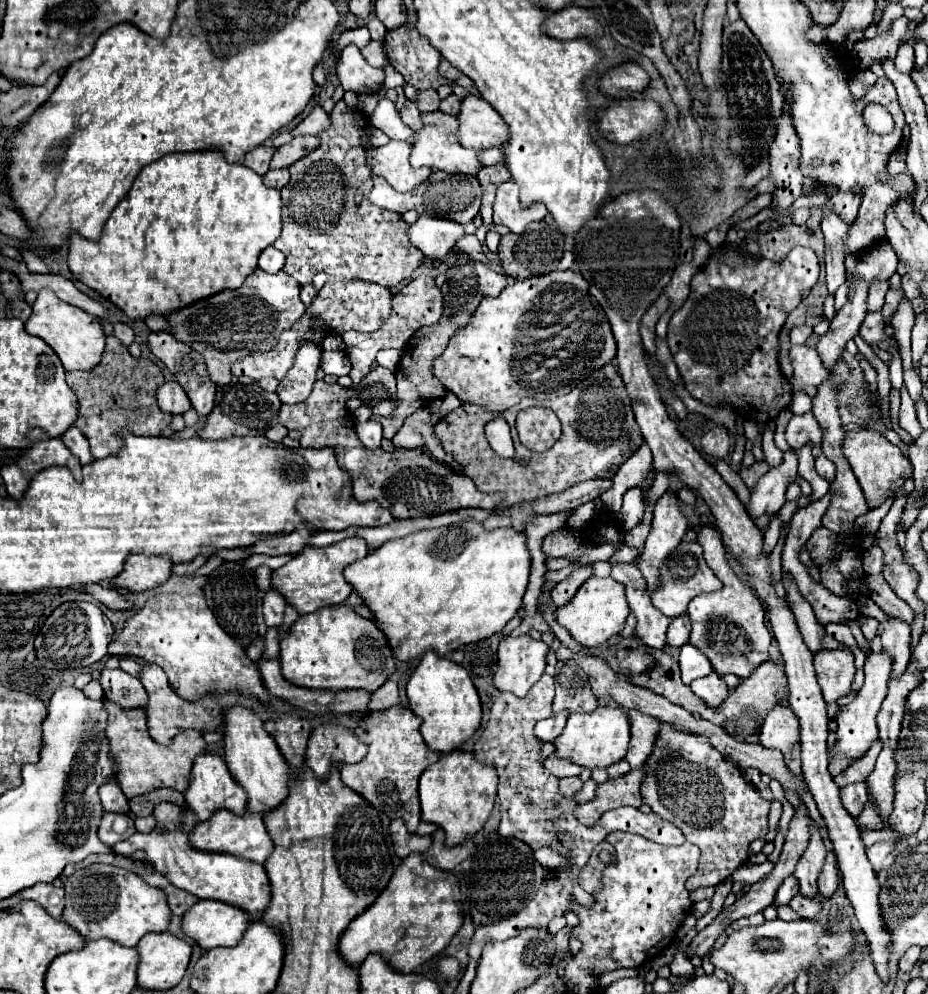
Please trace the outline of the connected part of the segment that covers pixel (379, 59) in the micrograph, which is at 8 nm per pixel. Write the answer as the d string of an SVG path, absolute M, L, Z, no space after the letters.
M369 42L363 50L361 50L363 58L369 62L369 64L379 64L379 66L387 66L387 54L383 54L383 44L381 42Z

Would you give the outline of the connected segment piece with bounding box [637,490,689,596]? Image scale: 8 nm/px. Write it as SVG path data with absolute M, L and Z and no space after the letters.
M667 490L655 504L655 516L653 516L653 528L647 536L645 548L637 560L637 566L647 582L647 594L655 594L659 590L659 570L663 564L663 558L679 546L681 538L687 532L687 518L679 512L677 496Z

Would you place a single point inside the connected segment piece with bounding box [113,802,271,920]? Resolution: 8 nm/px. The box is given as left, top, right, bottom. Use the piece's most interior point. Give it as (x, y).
(210, 875)

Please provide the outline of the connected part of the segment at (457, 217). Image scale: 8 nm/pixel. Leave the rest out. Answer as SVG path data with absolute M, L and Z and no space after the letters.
M369 166L369 170L371 170L371 180L373 180L373 190L369 194L369 200L375 206L381 206L385 210L393 210L397 214L403 214L407 210L417 210L419 214L427 214L427 216L433 216L433 218L445 218L445 220L453 220L453 222L459 222L459 224L471 222L477 216L477 212L479 212L483 188L479 186L479 182L477 182L475 176L433 172L427 178L427 182L423 182L417 190L401 194L401 192L395 192L383 178L379 178L373 172L371 166Z

